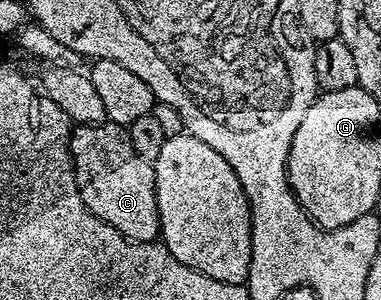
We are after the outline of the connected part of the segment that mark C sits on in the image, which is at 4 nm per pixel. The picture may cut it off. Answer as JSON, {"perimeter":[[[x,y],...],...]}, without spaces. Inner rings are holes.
{"perimeter":[[[110,122],[94,127],[76,126],[69,135],[71,165],[75,168],[75,188],[81,193],[81,201],[97,219],[113,225],[129,241],[154,243],[160,238],[157,197],[155,196],[155,168],[149,161],[137,157],[131,138],[124,128]]]}

